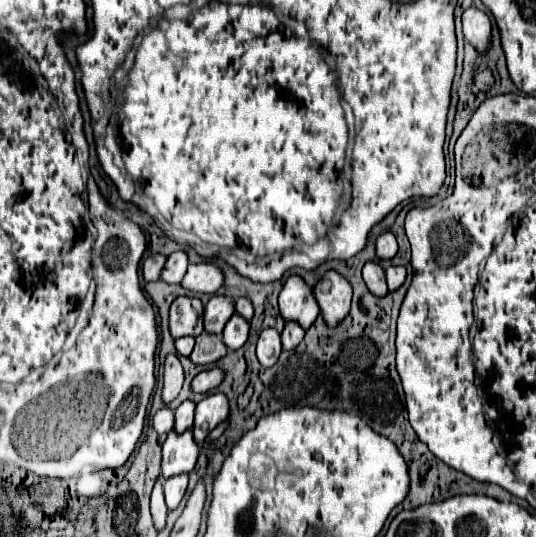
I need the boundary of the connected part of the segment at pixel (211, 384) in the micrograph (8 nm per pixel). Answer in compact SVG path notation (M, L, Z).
M219 367L205 369L205 371L201 371L201 373L193 379L191 389L197 391L197 393L207 393L207 391L211 391L211 389L215 389L215 387L221 385L223 375L225 375L225 373L223 373L223 369L219 369Z

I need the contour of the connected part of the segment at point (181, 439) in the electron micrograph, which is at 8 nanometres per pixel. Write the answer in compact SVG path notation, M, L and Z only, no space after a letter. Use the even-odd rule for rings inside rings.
M191 429L183 431L181 435L177 435L177 431L171 431L163 443L161 475L167 479L179 473L189 473L199 459L199 451L199 443L193 439Z

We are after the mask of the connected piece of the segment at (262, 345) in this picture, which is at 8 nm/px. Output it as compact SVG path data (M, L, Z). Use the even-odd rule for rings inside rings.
M275 327L261 331L257 341L257 359L263 367L273 367L281 355L281 333Z

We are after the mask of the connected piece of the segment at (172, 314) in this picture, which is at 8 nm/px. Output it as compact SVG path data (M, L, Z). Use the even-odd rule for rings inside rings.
M177 297L169 311L169 327L175 339L191 335L197 337L203 333L201 311L205 311L201 299L197 297Z

